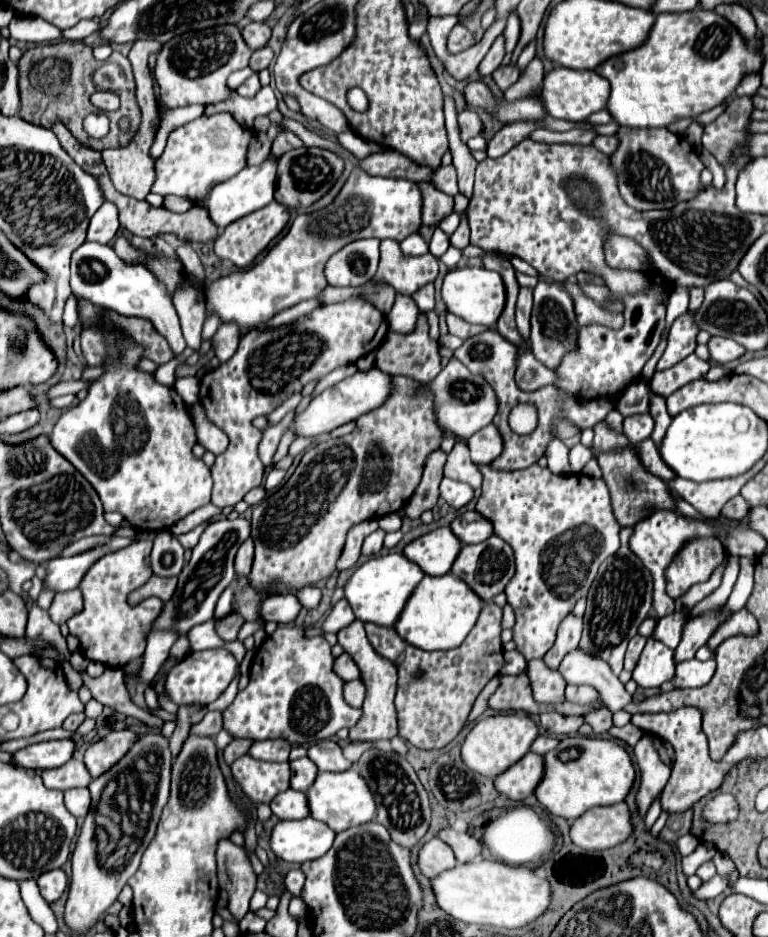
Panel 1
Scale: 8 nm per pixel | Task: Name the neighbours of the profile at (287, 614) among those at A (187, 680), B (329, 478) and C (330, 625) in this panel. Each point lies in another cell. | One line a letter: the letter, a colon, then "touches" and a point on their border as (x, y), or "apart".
A: apart
B: touches (283, 594)
C: apart

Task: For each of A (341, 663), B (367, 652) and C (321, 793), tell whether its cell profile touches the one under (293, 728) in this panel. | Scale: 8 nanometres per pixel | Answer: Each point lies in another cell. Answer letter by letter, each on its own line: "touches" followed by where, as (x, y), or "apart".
A: touches (336, 673)
B: touches (357, 720)
C: apart

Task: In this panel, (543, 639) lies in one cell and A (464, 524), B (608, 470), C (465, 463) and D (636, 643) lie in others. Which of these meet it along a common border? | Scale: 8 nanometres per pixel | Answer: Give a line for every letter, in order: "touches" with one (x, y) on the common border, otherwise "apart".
A: touches (486, 519)
B: touches (611, 502)
C: touches (481, 475)
D: apart

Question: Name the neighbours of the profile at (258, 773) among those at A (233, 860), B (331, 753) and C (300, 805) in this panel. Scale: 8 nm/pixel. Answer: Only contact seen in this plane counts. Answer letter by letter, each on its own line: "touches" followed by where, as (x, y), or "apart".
A: apart
B: apart
C: touches (278, 793)

